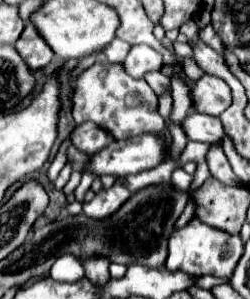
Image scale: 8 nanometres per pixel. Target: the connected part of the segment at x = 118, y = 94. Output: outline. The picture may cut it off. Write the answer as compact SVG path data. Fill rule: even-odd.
M105 61L93 63L89 69L85 69L77 77L75 93L73 93L73 119L75 119L77 125L81 121L93 121L99 127L107 129L115 139L129 139L129 137L137 137L137 135L143 135L143 133L161 133L165 129L163 117L157 113L157 95L147 85L147 81L129 77L121 63L105 65Z

